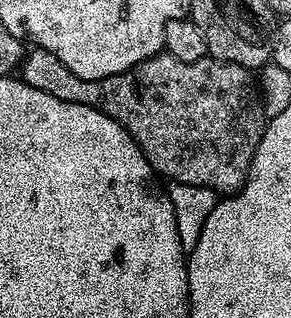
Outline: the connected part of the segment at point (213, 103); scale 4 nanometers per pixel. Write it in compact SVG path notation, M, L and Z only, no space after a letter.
M37 46L25 53L20 65L20 78L28 86L36 86L36 90L44 90L44 94L52 94L52 98L64 98L68 102L98 108L120 122L120 126L132 134L144 158L148 158L159 177L167 176L167 181L175 184L204 186L216 194L233 194L241 188L268 123L268 111L262 105L250 76L253 76L251 69L229 64L227 60L207 58L180 62L180 58L159 54L127 72L103 80L85 80L72 74L72 70L68 70L68 66L64 66L56 54Z

